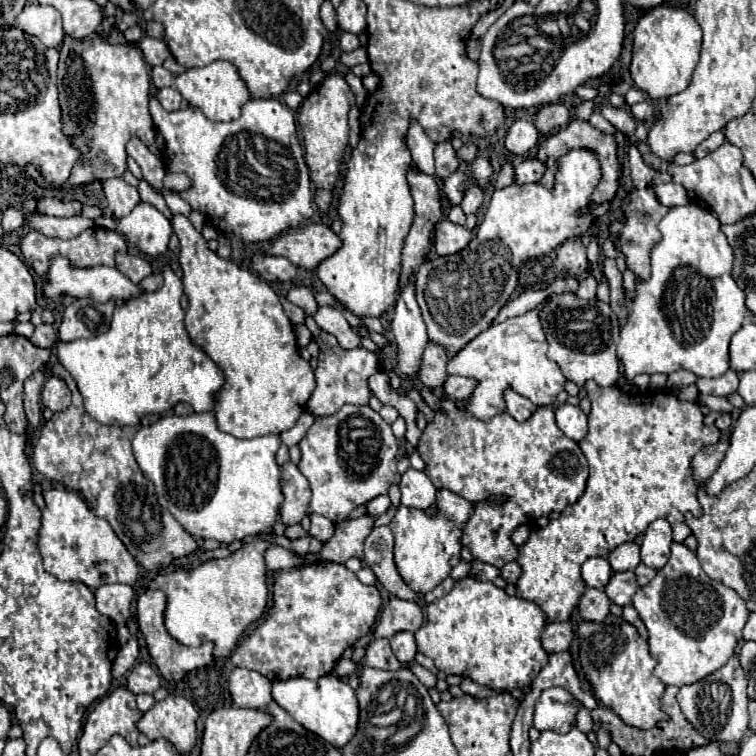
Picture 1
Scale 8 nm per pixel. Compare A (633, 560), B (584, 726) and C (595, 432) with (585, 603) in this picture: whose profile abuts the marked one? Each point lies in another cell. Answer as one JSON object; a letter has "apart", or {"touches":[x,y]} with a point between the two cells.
{"A":"apart","B":"apart","C":{"touches":[580,596]}}

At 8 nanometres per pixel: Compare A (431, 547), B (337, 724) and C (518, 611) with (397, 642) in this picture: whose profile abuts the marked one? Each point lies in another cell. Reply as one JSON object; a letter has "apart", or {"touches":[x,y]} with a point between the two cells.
{"A":"apart","B":"apart","C":{"touches":[415,643]}}

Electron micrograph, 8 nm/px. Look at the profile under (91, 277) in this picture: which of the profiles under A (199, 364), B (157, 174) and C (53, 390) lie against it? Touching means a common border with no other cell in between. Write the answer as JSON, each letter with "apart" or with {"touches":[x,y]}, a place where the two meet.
{"A":{"touches":[131,298]},"B":"apart","C":"apart"}

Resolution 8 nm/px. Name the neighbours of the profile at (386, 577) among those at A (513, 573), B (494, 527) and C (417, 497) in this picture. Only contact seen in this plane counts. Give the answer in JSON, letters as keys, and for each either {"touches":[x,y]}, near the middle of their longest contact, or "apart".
{"A":"apart","B":"apart","C":"apart"}

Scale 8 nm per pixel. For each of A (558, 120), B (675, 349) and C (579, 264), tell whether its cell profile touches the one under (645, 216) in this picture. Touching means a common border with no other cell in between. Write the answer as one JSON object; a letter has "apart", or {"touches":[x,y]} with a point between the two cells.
{"A":"apart","B":{"touches":[652,247]},"C":"apart"}

